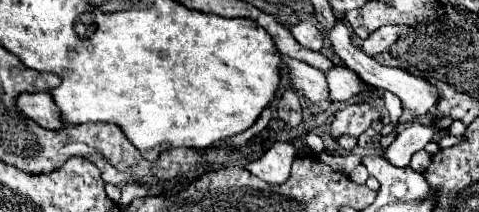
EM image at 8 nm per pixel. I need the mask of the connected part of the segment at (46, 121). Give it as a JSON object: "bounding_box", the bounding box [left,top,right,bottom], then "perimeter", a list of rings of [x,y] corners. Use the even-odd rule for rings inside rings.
{"bounding_box":[16,93,64,129],"perimeter":[[[50,93],[20,95],[16,99],[16,105],[26,113],[26,117],[36,121],[44,129],[62,129],[64,127],[64,121],[60,117],[60,109],[56,107]]]}

